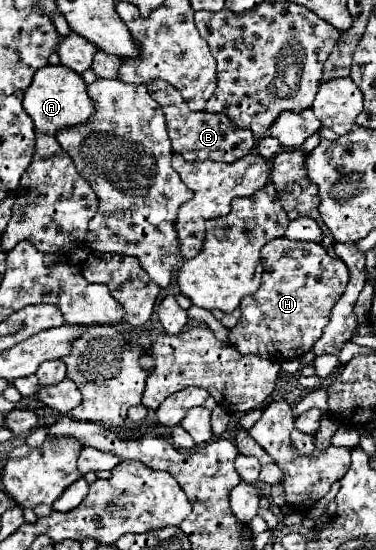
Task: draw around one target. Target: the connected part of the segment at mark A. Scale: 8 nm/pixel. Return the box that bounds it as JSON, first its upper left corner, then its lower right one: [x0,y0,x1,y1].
[23,65,93,135]

